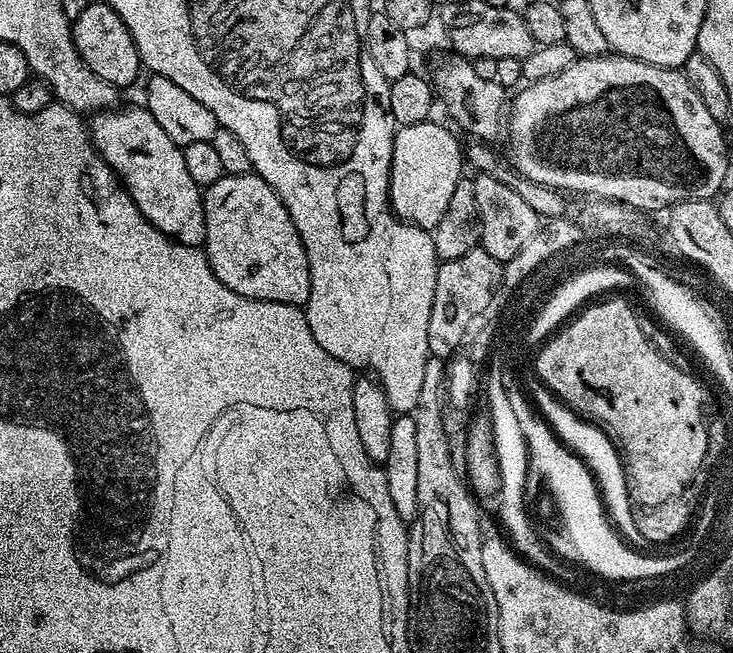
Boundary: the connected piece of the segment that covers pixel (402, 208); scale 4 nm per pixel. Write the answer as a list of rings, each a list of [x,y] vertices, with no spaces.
[[[432,123],[397,127],[390,181],[393,212],[409,224],[429,230],[434,230],[438,222],[442,222],[442,214],[446,214],[446,206],[450,206],[450,198],[454,194],[454,186],[458,186],[462,178],[463,172],[460,171],[466,168],[466,156],[462,144],[460,148],[456,141],[457,133],[451,127],[443,128],[440,124]]]

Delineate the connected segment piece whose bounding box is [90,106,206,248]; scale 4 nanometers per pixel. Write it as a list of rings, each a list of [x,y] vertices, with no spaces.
[[[120,107],[101,110],[91,117],[90,135],[97,154],[111,166],[128,197],[158,231],[186,248],[200,248],[206,238],[202,188],[186,170],[183,147],[158,126],[148,107]]]

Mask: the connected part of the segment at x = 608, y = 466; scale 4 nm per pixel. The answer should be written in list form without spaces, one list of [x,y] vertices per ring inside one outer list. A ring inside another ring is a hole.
[[[540,390],[534,404],[541,416],[548,421],[549,427],[556,433],[561,444],[572,449],[592,471],[604,501],[604,507],[621,536],[632,538],[638,532],[638,520],[632,517],[634,501],[628,493],[628,476],[624,472],[624,461],[620,459],[620,451],[616,449],[612,439],[604,433],[603,428],[590,420],[584,419],[578,412],[572,411],[563,400],[547,390]]]

